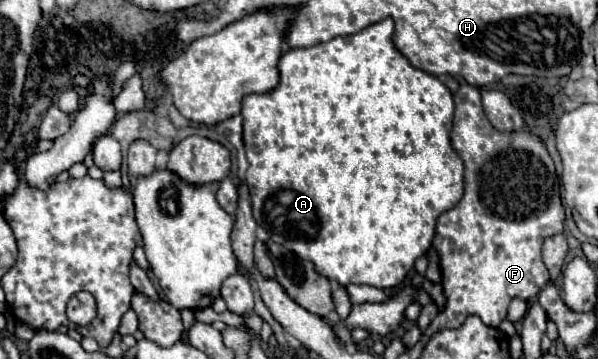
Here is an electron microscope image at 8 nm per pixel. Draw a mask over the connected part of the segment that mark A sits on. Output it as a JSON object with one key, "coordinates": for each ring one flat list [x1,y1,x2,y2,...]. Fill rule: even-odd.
{"coordinates":[[384,18,360,30,358,34,336,36,330,42,322,42,310,48,288,50,278,60,278,72,280,72,278,86,264,94,248,94,242,100,244,146,246,146,246,158,250,162,246,184,250,188,250,200,256,222,270,234,274,242,292,250,300,258,310,260,318,268,318,274,342,286,368,284,376,288,396,288,398,284,402,284,408,272,414,268,416,258,424,256,426,250,430,248,436,218,442,212,456,206,464,194,464,178,462,178,464,164,450,144,450,130,454,116,452,94,436,76,430,76,410,66,410,62,394,46,392,34,394,34,394,20]]}

